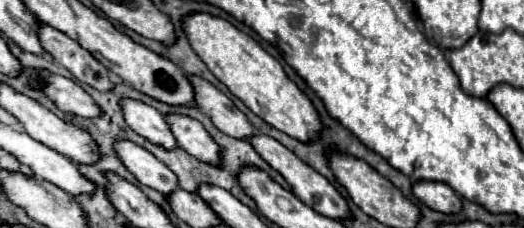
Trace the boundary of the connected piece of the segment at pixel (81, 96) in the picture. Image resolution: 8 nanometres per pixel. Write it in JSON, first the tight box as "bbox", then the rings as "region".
{"bbox":[31,69,103,119],"region":[[[31,69],[31,75],[39,75],[45,79],[45,83],[47,83],[45,95],[51,97],[61,111],[67,111],[67,113],[73,113],[79,117],[87,117],[87,119],[91,119],[95,115],[103,115],[103,111],[99,111],[99,105],[91,99],[91,95],[87,95],[71,79],[53,75],[43,69]]]}

